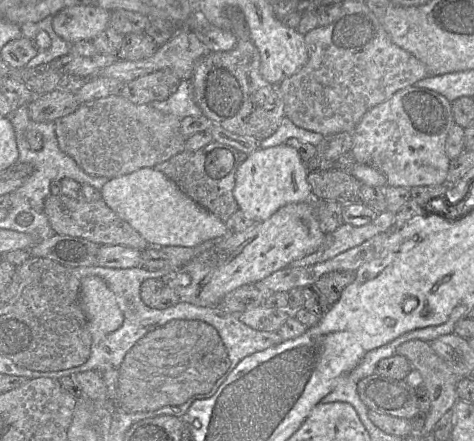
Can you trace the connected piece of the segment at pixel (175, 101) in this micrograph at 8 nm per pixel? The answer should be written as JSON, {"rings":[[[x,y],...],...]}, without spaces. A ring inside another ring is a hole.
{"rings":[[[191,79],[181,80],[178,89],[164,101],[153,101],[149,105],[167,114],[183,119],[187,116],[199,117],[203,113],[193,99]]]}

